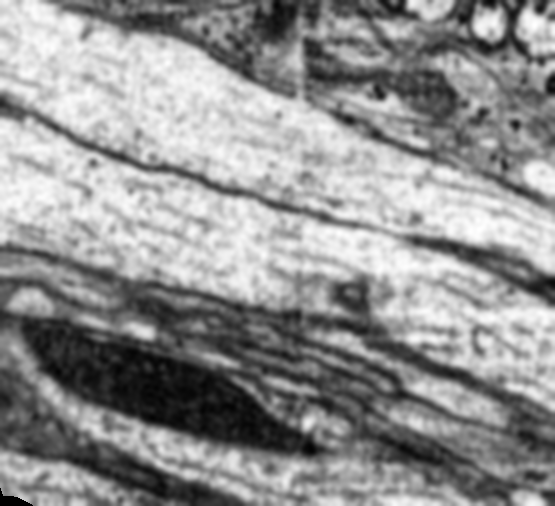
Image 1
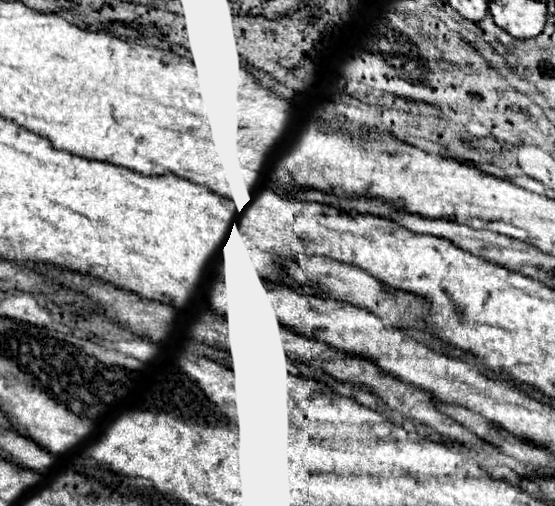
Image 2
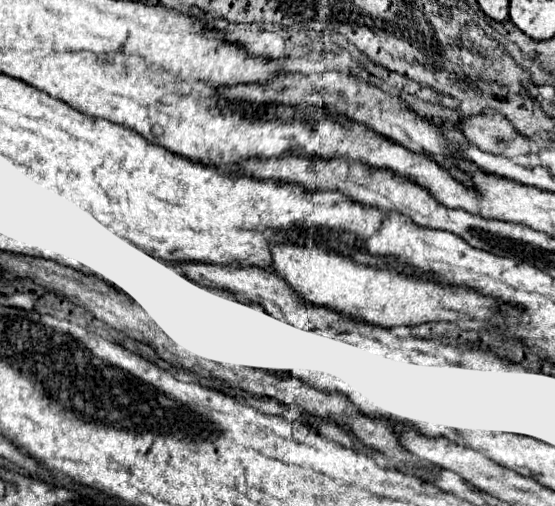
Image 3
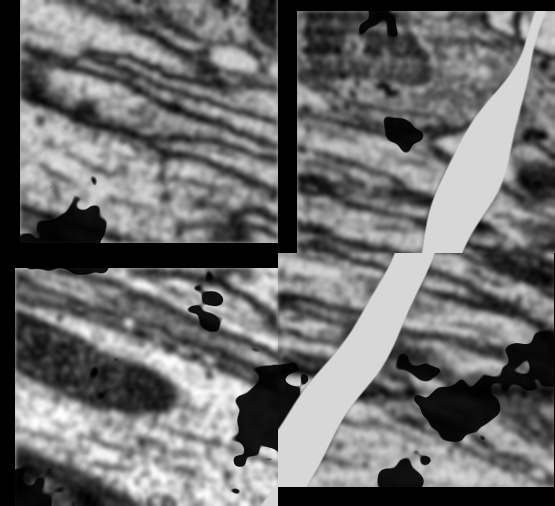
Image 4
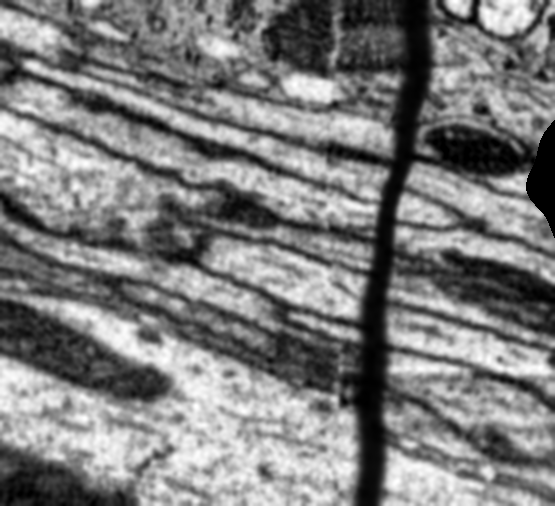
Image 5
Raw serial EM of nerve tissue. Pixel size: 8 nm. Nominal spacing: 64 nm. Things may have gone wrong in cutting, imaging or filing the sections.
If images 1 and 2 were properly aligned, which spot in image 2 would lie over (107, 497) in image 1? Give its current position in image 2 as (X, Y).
(65, 486)

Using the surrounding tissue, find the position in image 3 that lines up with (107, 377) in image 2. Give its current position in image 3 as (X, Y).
(99, 372)

